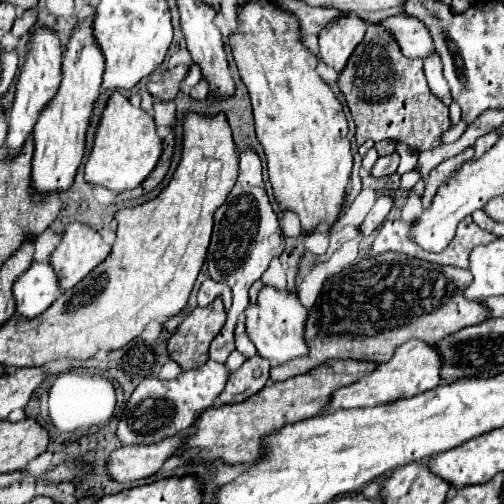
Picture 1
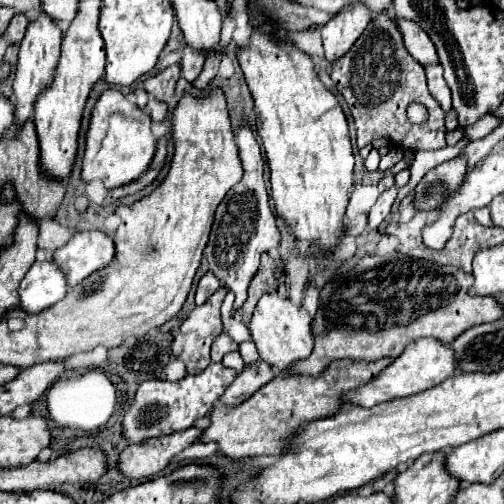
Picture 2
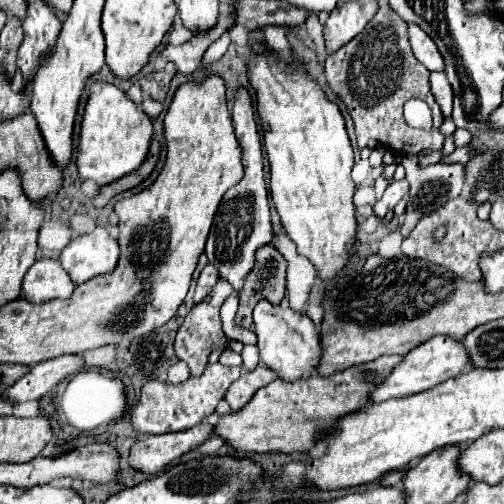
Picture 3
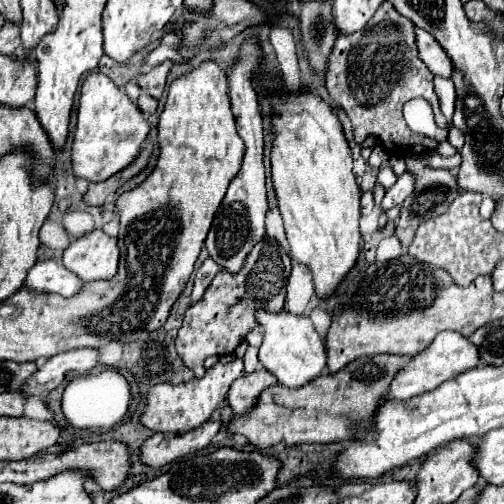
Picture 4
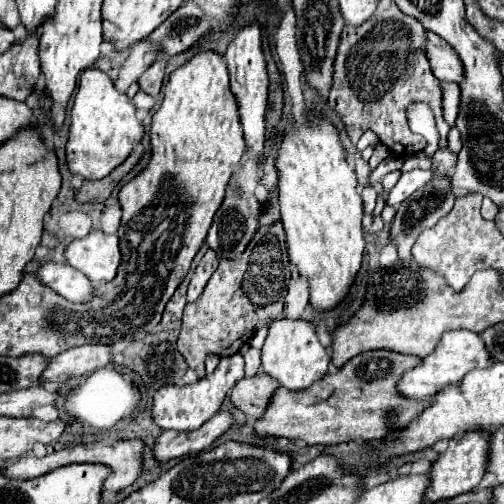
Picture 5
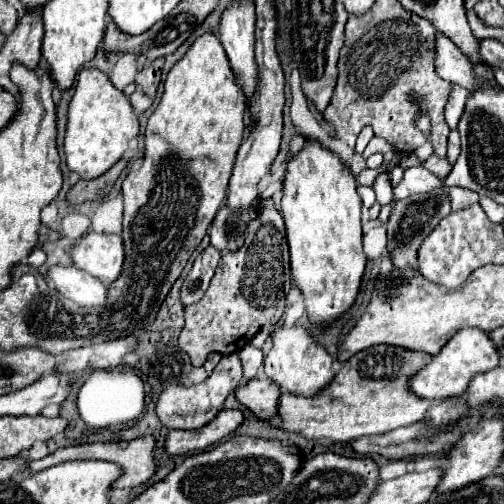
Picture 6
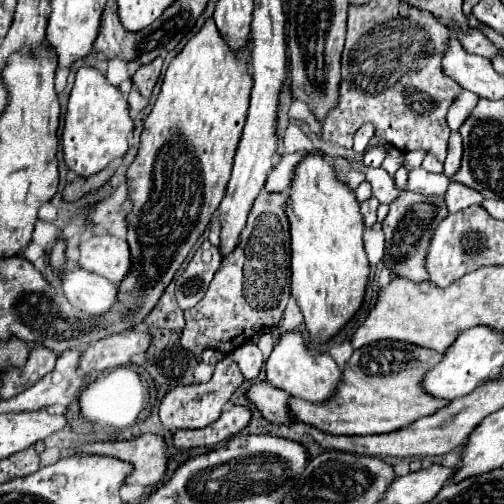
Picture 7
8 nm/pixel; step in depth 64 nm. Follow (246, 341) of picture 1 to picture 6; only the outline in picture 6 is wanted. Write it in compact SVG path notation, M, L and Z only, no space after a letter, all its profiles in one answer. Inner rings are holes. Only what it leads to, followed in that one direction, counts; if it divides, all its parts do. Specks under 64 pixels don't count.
M246 344L240 352L240 362L242 362L242 368L244 368L244 378L246 380L252 380L260 374L260 368L262 368L262 350L254 348L252 344Z

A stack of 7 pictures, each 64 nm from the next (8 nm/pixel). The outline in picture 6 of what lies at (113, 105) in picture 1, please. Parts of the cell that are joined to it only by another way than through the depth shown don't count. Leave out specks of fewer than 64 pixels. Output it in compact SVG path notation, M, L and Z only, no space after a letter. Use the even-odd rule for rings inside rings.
M96 68L80 70L80 74L76 78L76 90L74 90L74 96L68 106L68 124L66 124L66 140L64 140L64 154L66 154L68 168L72 172L78 172L80 178L84 178L84 180L98 178L100 174L104 174L112 164L116 164L122 158L122 154L128 148L128 142L138 136L138 128L140 128L138 118L136 118L128 98L116 86L112 86L110 78Z

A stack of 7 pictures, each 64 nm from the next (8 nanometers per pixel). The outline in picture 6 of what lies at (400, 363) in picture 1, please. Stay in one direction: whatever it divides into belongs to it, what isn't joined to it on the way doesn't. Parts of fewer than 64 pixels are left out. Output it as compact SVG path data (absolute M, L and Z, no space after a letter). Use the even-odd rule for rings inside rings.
M462 328L458 330L448 344L432 358L428 366L424 366L420 372L416 372L410 378L410 388L422 398L442 398L448 400L448 396L460 396L460 392L468 390L468 380L480 372L490 372L500 362L500 352L496 352L496 344L488 340L488 332L478 328Z

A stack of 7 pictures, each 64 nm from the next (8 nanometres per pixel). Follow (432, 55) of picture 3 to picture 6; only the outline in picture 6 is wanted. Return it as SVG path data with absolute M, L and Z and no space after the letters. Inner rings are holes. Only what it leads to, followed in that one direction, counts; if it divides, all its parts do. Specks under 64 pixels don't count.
M444 34L436 36L436 72L444 80L468 90L474 90L480 84L480 80L476 80L476 66L468 56L462 56L460 48L456 48Z

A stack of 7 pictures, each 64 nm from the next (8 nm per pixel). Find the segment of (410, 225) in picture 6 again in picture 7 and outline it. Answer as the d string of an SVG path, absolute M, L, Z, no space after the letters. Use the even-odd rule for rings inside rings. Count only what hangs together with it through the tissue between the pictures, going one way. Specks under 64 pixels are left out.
M402 190L400 196L390 204L390 212L384 218L384 234L386 234L386 254L384 266L390 268L392 276L408 278L412 282L428 282L428 270L424 268L424 260L428 254L428 244L432 240L432 232L438 224L448 216L444 196L422 196Z

